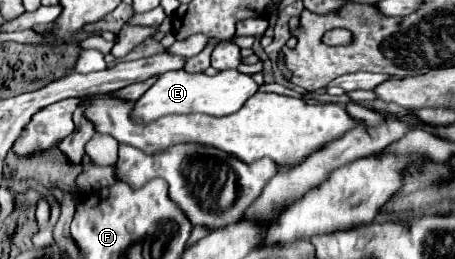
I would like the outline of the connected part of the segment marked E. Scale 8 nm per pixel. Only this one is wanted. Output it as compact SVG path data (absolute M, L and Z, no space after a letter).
M171 70L157 78L157 82L135 102L133 118L139 122L153 122L167 114L189 114L201 112L209 116L227 116L237 112L245 100L249 100L257 92L257 84L251 76L245 76L237 70L223 70L215 76L205 74L189 74L185 70Z

